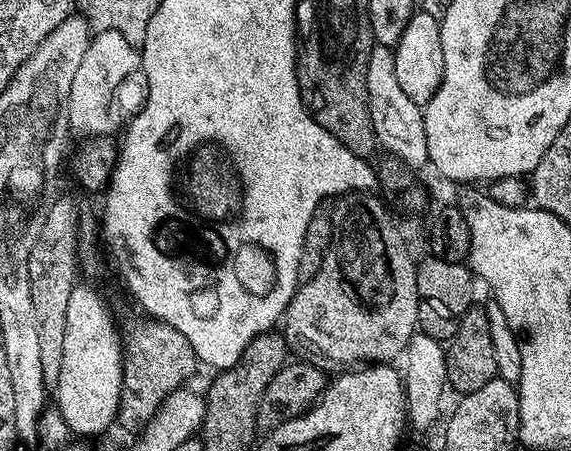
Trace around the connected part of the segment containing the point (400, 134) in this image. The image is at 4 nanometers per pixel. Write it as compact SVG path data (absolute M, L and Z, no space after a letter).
M375 45L369 55L369 67L365 73L365 87L369 91L369 111L373 119L375 140L384 145L390 156L408 167L428 164L427 144L425 143L425 119L423 110L405 91L397 80L395 50L390 45Z

